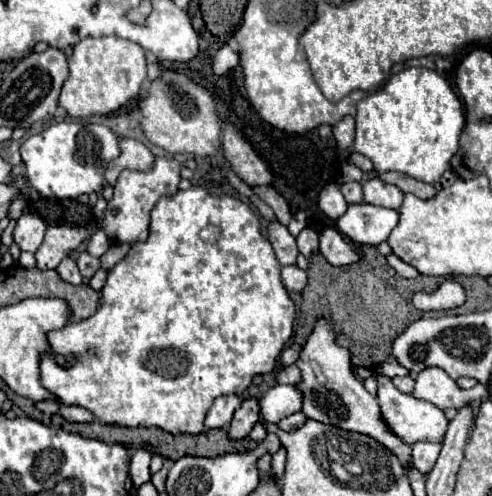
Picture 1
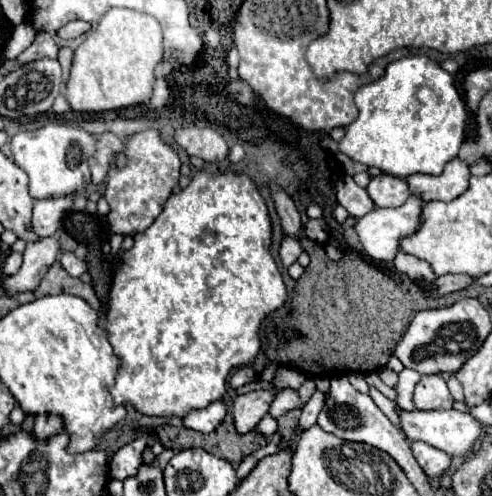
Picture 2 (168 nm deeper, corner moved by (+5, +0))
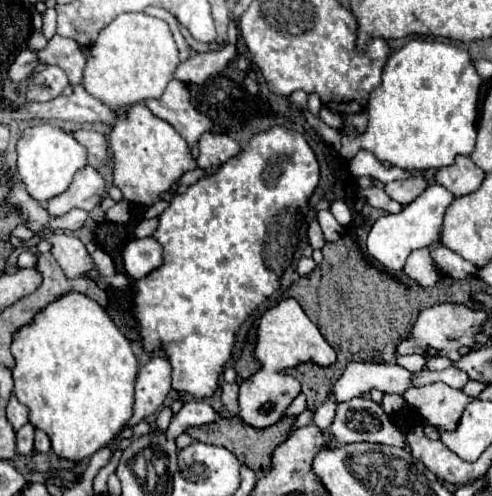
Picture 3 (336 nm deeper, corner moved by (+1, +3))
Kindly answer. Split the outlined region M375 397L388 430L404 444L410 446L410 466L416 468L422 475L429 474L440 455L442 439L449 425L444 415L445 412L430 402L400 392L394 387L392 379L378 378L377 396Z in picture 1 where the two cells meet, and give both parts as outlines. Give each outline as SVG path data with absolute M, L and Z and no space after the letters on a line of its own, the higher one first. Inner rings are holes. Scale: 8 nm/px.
M378 378L377 396L375 397L388 430L404 444L410 446L418 441L442 443L449 425L443 410L430 402L413 398L411 394L400 392L394 387L392 379Z
M418 441L410 445L411 467L416 468L422 475L431 472L441 452L441 443L432 441Z

